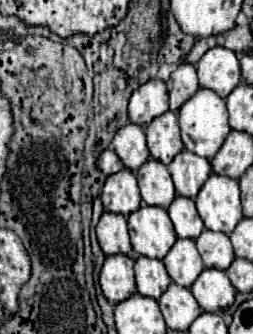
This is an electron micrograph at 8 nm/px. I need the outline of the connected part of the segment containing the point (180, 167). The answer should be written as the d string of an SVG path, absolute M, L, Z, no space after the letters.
M187 150L179 152L173 162L167 166L169 174L173 176L173 184L179 196L195 198L199 186L211 176L211 164L205 158L199 158Z

